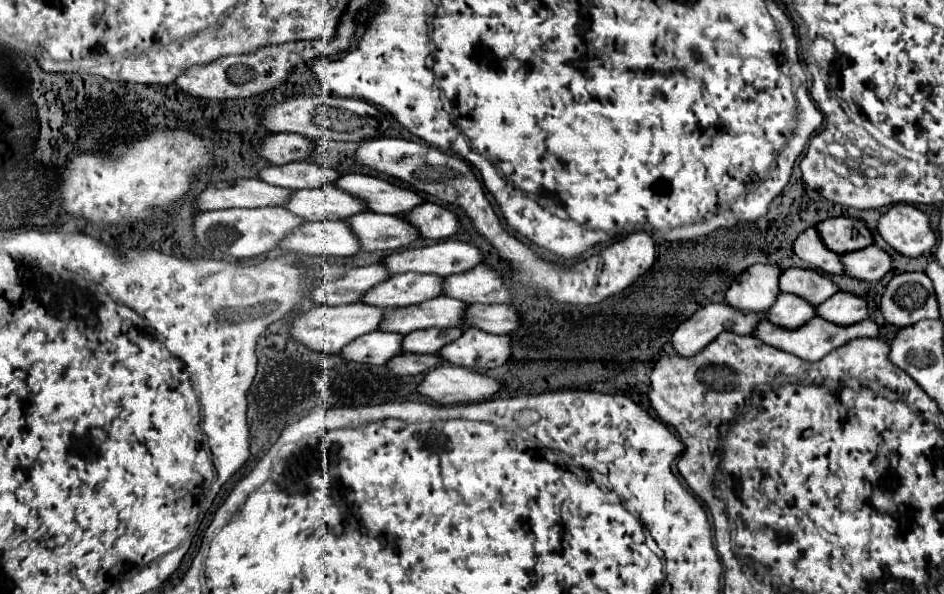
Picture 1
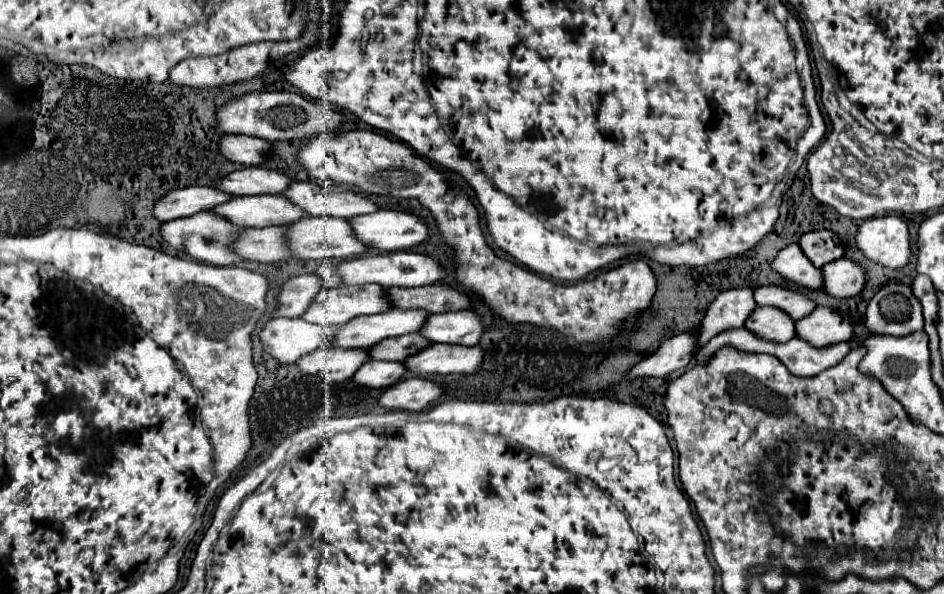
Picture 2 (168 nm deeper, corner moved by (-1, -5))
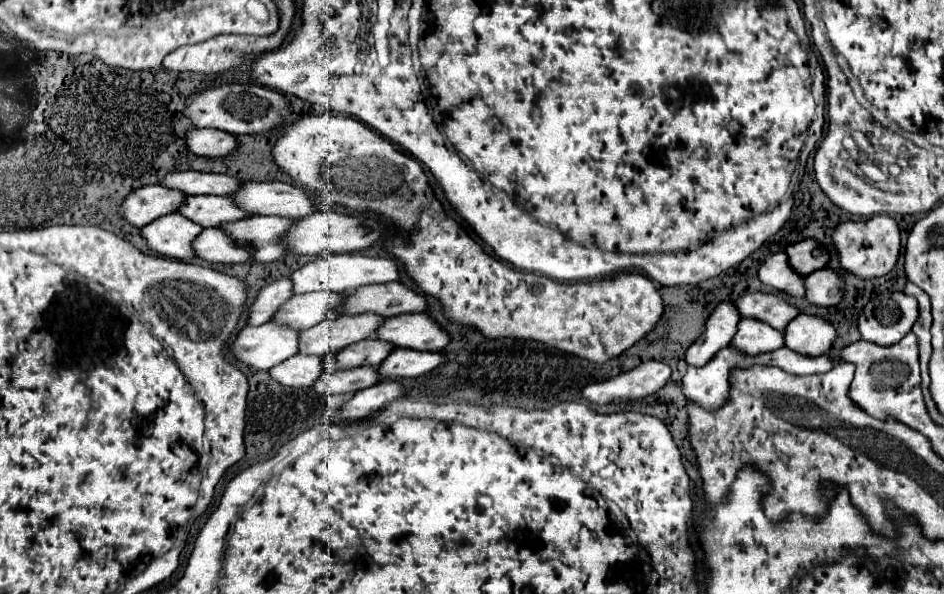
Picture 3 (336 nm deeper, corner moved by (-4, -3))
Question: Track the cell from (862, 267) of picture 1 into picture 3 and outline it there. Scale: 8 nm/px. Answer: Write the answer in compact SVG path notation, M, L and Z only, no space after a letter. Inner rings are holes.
M819 269L805 277L805 299L819 307L837 305L843 297L843 283L833 269Z

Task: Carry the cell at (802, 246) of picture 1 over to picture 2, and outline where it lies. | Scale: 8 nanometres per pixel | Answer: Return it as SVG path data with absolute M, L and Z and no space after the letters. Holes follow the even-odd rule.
M792 243L778 253L772 263L772 269L784 279L810 289L820 289L824 285L822 269L816 269L812 261L804 257L804 251L800 249L798 243Z

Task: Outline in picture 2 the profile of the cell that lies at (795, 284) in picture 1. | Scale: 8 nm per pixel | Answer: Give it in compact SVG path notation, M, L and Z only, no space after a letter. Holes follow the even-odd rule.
M782 285L758 287L754 291L754 299L760 307L768 305L768 307L778 307L778 309L786 311L794 321L806 317L816 307L816 303L810 297L806 297L804 293L792 291L792 289L782 287Z

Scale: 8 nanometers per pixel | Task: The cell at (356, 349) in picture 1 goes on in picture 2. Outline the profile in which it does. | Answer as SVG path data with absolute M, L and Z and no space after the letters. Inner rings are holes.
M324 345L314 353L300 357L296 365L302 373L318 375L326 383L340 383L350 379L368 359L368 349L340 349Z

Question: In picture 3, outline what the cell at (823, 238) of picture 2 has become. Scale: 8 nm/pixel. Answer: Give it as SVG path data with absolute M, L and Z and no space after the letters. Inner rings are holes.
M813 239L793 243L785 249L785 253L787 253L787 261L791 263L791 269L803 277L817 269L823 269L829 259L829 253Z

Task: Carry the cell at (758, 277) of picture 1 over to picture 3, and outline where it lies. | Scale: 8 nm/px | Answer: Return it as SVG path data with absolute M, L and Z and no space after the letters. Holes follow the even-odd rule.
M721 303L707 319L707 327L699 341L695 341L685 351L685 363L691 367L707 365L715 357L715 353L721 351L721 347L727 347L731 343L739 319L741 315L733 303Z

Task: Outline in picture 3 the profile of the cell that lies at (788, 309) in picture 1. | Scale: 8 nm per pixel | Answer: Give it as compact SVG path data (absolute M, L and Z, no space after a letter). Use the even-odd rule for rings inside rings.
M741 319L737 333L731 339L731 347L745 355L775 351L783 345L783 333L775 331L773 327L767 327L767 323L759 323L757 319Z

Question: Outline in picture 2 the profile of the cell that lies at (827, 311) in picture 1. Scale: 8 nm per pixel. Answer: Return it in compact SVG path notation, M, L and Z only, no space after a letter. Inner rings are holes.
M816 307L808 317L796 321L796 335L814 347L850 341L854 335L852 319L832 307Z

